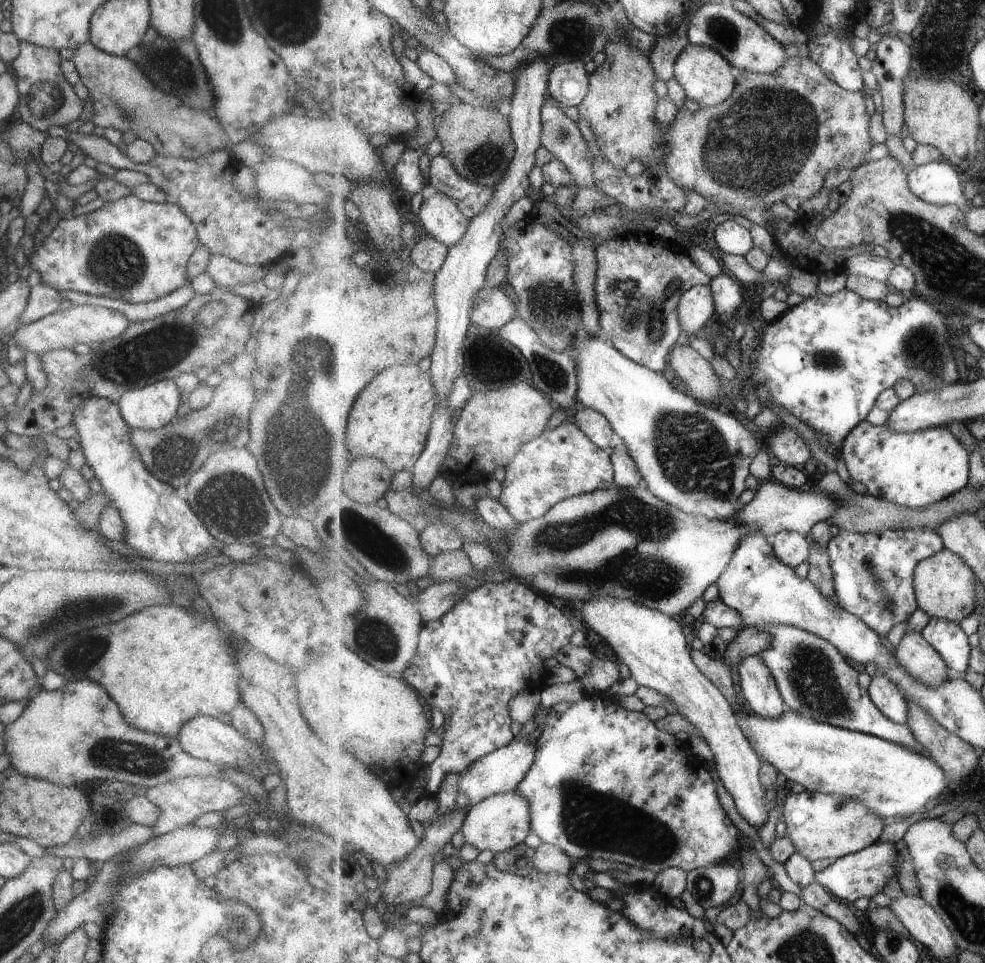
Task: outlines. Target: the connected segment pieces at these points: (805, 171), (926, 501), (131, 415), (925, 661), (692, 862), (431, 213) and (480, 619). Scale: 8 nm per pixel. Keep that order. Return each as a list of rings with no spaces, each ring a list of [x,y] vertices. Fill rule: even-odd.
[[[623,41],[607,44],[604,52],[607,56],[605,63],[590,74],[590,94],[585,98],[582,105],[578,107],[579,114],[589,124],[603,157],[619,169],[627,168],[629,162],[633,162],[633,160],[640,161],[644,167],[660,167],[663,171],[666,171],[667,176],[670,177],[672,182],[675,182],[676,186],[679,186],[680,189],[694,190],[707,203],[723,203],[735,209],[759,207],[759,209],[763,208],[769,212],[773,204],[777,204],[777,202],[784,203],[787,196],[805,201],[817,194],[825,186],[825,176],[828,176],[830,172],[840,169],[857,170],[864,160],[867,162],[869,150],[875,146],[872,145],[873,138],[870,137],[871,116],[867,114],[865,96],[859,91],[849,91],[845,87],[838,86],[837,83],[832,82],[826,72],[823,71],[823,68],[815,60],[811,60],[810,57],[789,58],[787,66],[783,70],[779,70],[779,74],[757,74],[757,72],[743,70],[738,74],[734,94],[726,102],[713,107],[700,107],[696,112],[691,112],[691,110],[687,110],[684,107],[671,125],[662,127],[657,121],[657,108],[660,104],[659,94],[657,94],[657,90],[653,86],[657,70],[653,68],[649,56],[643,54],[637,46],[631,46],[630,43]]]
[[[863,420],[853,430],[840,452],[852,479],[863,484],[869,495],[886,499],[905,507],[930,506],[935,502],[950,498],[969,484],[969,452],[957,436],[945,426],[935,426],[917,432],[895,432],[889,424],[873,426]]]
[[[172,379],[132,387],[115,400],[125,425],[144,430],[159,429],[170,422],[180,403],[180,393]]]
[[[919,630],[906,633],[895,648],[899,662],[923,682],[939,686],[952,676],[946,660],[927,642]]]
[[[586,695],[581,702],[559,702],[557,706],[551,706],[549,710],[542,708],[535,716],[537,728],[541,728],[541,735],[536,741],[537,751],[535,761],[523,782],[517,786],[516,791],[527,798],[527,804],[531,806],[531,830],[542,841],[542,843],[559,846],[563,852],[567,852],[571,859],[582,860],[583,858],[603,859],[617,863],[627,864],[629,867],[646,869],[654,874],[676,867],[687,874],[700,867],[709,867],[719,862],[736,862],[739,850],[746,844],[746,838],[741,830],[735,826],[735,822],[727,816],[719,794],[717,794],[717,780],[715,774],[707,771],[702,760],[691,752],[689,742],[681,735],[664,732],[659,723],[649,720],[643,712],[631,712],[615,704],[610,696]]]
[[[433,190],[425,194],[418,216],[426,234],[447,244],[449,248],[463,240],[472,221],[461,212],[455,200]]]
[[[507,577],[506,580],[500,582],[485,582],[478,588],[471,589],[457,604],[455,608],[451,608],[447,614],[440,617],[438,620],[427,622],[424,624],[424,628],[421,630],[420,642],[417,653],[413,658],[413,664],[411,668],[405,670],[401,677],[418,691],[418,694],[422,696],[422,701],[430,709],[440,710],[443,714],[443,742],[440,749],[440,755],[428,766],[427,778],[425,778],[424,794],[435,796],[441,789],[441,782],[445,780],[445,776],[448,774],[462,775],[468,768],[476,761],[484,758],[487,754],[493,753],[502,747],[508,746],[514,741],[513,732],[511,732],[511,724],[514,723],[511,714],[509,714],[509,704],[511,700],[523,692],[523,690],[543,690],[548,687],[548,679],[551,670],[545,666],[545,660],[547,658],[557,657],[559,650],[565,648],[567,644],[572,642],[572,637],[576,632],[577,619],[567,613],[561,612],[555,604],[549,602],[547,596],[540,595],[537,591],[531,590],[529,586],[525,586],[523,582],[519,582],[518,578]]]

